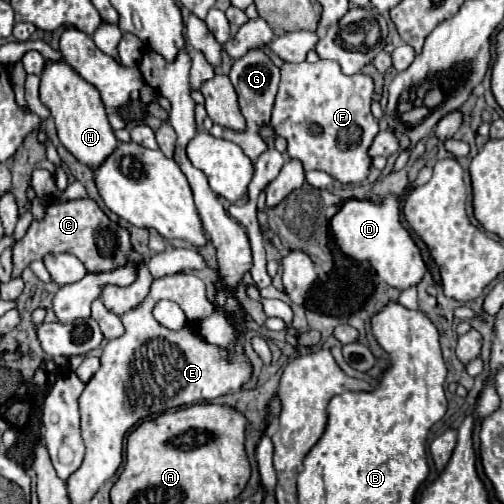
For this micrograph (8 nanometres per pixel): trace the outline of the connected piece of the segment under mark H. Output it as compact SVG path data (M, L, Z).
M47 62L47 68L41 76L41 102L51 110L51 116L55 118L57 134L61 144L85 166L97 168L101 166L117 148L117 138L107 122L107 114L103 104L99 104L99 92L91 88L85 80L79 80L71 68L67 68L67 62Z

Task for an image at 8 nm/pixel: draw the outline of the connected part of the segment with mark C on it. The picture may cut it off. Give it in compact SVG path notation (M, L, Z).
M91 198L79 200L51 200L45 208L45 216L41 220L33 220L27 234L13 248L13 276L21 276L23 268L27 268L35 260L43 260L45 254L69 252L77 256L87 272L110 271L129 262L133 252L129 230L121 228L117 222L111 222L107 214L97 206Z

